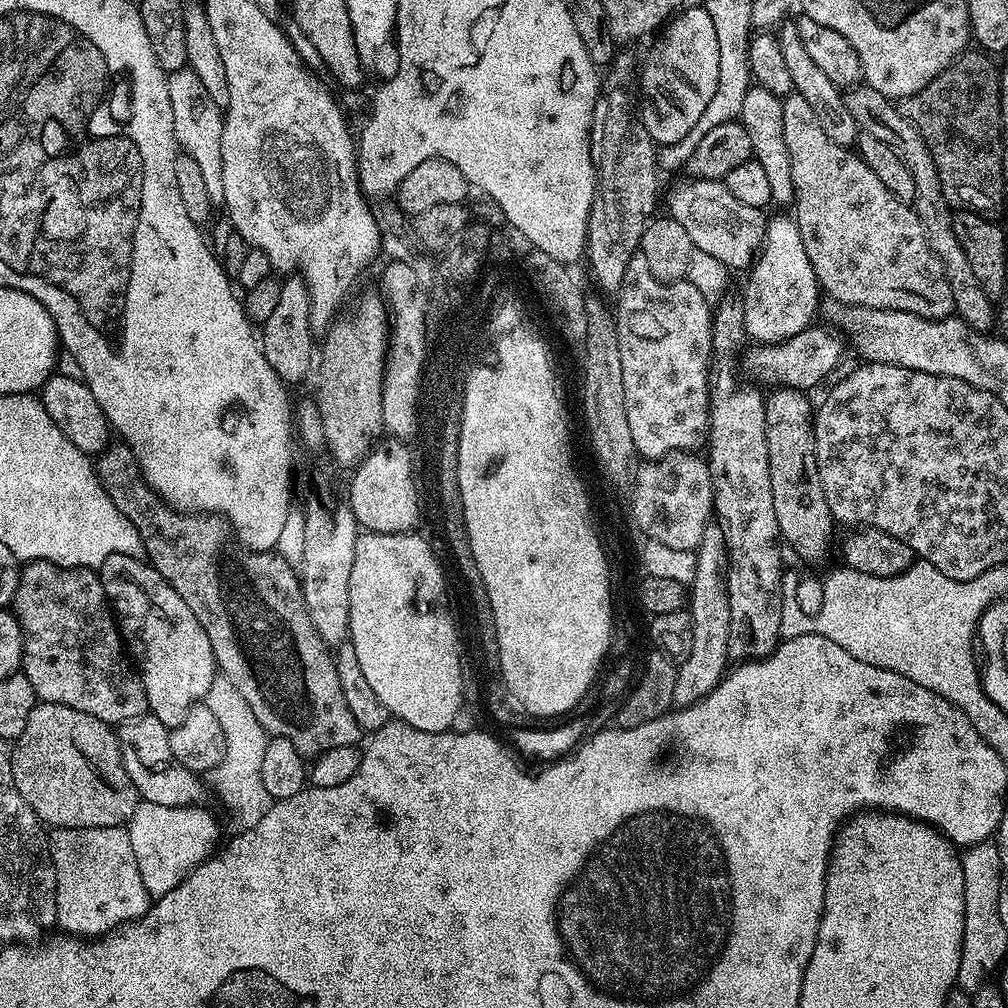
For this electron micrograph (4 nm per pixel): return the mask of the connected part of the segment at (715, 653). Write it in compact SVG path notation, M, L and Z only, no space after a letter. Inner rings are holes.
M710 526L702 534L700 547L696 549L696 569L690 585L690 599L686 610L692 615L692 645L690 654L679 661L674 678L673 705L687 708L689 704L698 704L703 696L710 694L714 686L724 677L730 664L728 654L728 635L730 634L730 598L728 597L728 546L724 543L724 530L720 526Z

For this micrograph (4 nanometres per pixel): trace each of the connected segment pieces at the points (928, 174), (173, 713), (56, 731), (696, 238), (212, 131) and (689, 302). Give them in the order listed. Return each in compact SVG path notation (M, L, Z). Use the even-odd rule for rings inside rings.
M856 86L847 93L846 99L850 114L854 114L857 129L863 135L873 136L879 138L881 142L886 142L886 146L890 146L890 150L894 150L894 154L898 154L898 158L906 166L914 182L914 198L911 205L918 214L918 222L922 222L922 230L926 234L926 242L930 250L942 266L944 277L950 286L955 315L966 321L974 330L988 332L994 324L993 297L988 296L986 290L982 290L982 286L978 286L978 278L974 278L970 261L962 251L958 238L954 238L953 209L944 197L942 182L938 178L938 166L934 166L934 158L930 158L928 148L922 142L918 130L904 118L903 111L893 101L878 94L878 90L867 86Z
M110 554L110 558L100 564L98 575L107 603L118 617L123 643L138 669L140 680L144 683L148 712L163 724L180 724L188 711L207 697L210 686L218 678L216 655L210 646L210 638L206 638L206 630L202 630L202 622L198 622L190 606L186 606L186 602L178 598L178 590L174 590L174 586L165 582L162 574L158 574L155 568L143 559L126 554Z
M38 702L26 718L26 727L20 737L11 745L12 777L14 786L22 798L34 810L41 824L56 828L105 828L106 826L127 825L138 803L136 787L122 766L120 739L117 738L113 725L102 722L82 710L74 710L61 704Z
M695 178L685 179L685 184L680 184L668 196L668 204L672 219L690 234L690 242L697 252L710 254L710 258L718 258L729 270L736 268L747 269L755 261L762 243L766 216L763 211L754 206L746 206L746 202L738 202L734 194L730 194L728 187L718 180L698 180Z
M190 67L179 68L168 76L170 90L170 110L174 110L174 134L179 151L194 159L202 170L203 181L206 182L207 193L213 205L220 206L224 202L222 190L222 130L224 118L210 94L206 94L198 74Z
M636 251L634 258L626 265L626 272L622 274L622 286L615 297L614 319L616 321L616 333L618 334L618 350L622 353L622 390L626 398L626 423L630 426L630 438L634 438L634 446L637 453L645 461L655 462L664 456L671 456L673 452L692 452L696 447L705 443L708 426L710 423L710 361L713 359L712 351L712 317L713 309L710 301L698 290L698 286L688 283L687 279L676 280L672 284L662 282L650 274L650 266L646 258Z

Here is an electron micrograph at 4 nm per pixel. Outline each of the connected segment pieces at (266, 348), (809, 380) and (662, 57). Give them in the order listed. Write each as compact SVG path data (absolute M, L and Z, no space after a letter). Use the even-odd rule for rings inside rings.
M292 274L281 283L280 297L270 318L262 325L259 333L260 348L266 354L266 362L285 382L300 380L314 368L314 333L310 324L310 294L299 274ZM264 332L264 333L263 333Z
M813 326L802 330L802 334L794 334L794 338L783 340L781 344L749 347L746 352L748 372L753 376L749 377L760 386L768 384L767 386L776 385L801 390L818 387L839 366L840 359L844 356L845 341L831 327L823 327Z
M696 4L688 9L685 7L677 13L661 31L662 36L653 46L645 62L641 63L638 72L638 92L642 94L642 117L640 123L646 129L654 144L676 144L688 138L694 126L701 120L702 114L709 105L717 89L721 68L720 39L715 33L714 22L709 12Z

